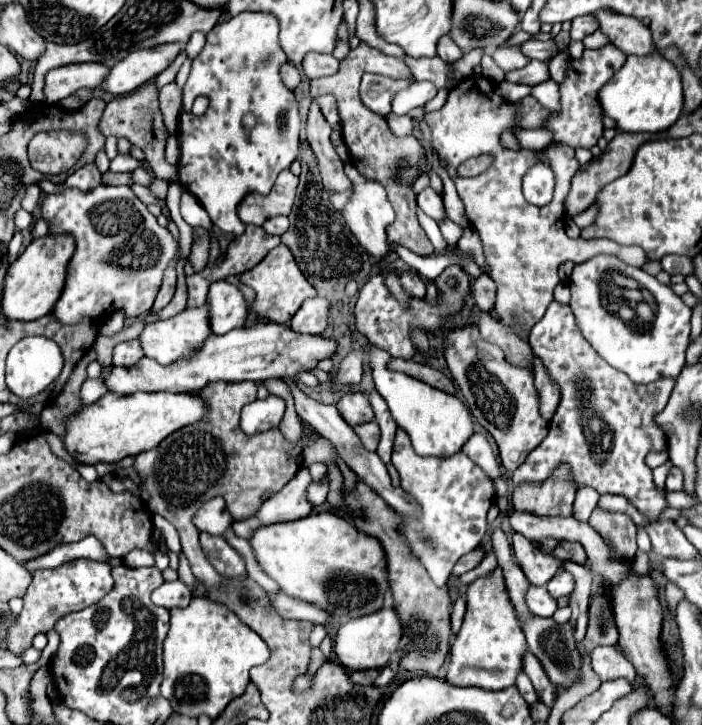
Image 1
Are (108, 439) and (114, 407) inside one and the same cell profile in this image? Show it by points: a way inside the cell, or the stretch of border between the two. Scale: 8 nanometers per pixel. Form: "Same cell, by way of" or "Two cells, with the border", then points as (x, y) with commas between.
Same cell, by way of (99, 431)

